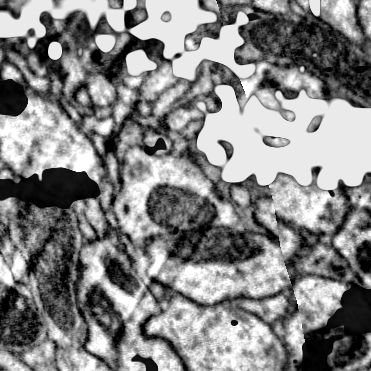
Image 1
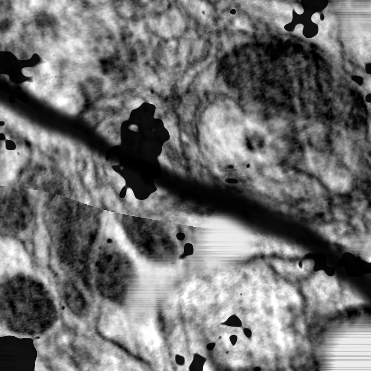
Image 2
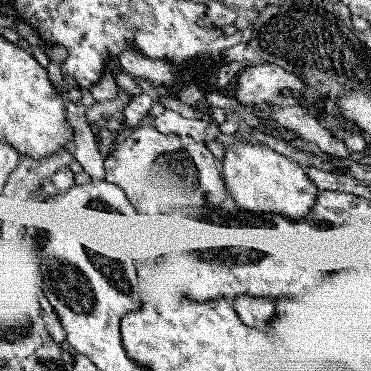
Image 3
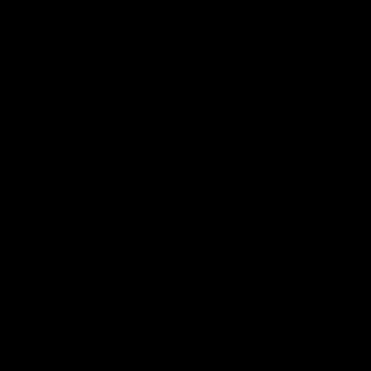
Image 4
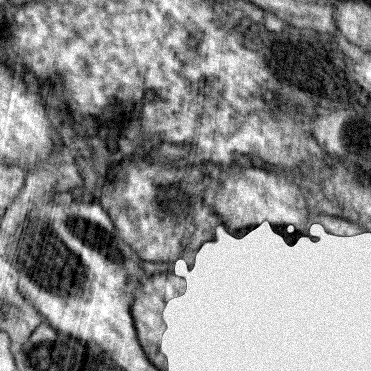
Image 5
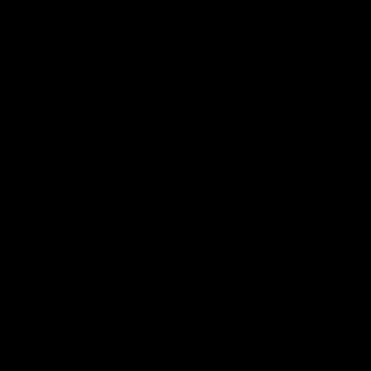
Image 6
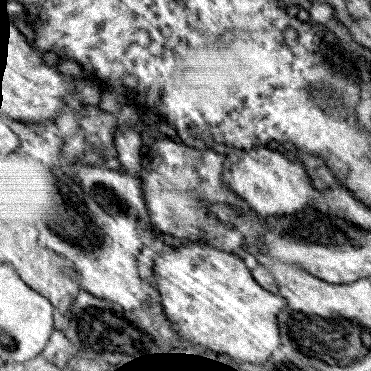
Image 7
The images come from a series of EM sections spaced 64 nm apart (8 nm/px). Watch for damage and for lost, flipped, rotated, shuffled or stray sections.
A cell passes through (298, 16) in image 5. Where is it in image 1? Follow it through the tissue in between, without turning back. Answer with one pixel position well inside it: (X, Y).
(335, 7)

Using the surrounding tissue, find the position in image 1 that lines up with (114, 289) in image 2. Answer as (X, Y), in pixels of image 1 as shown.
(93, 308)

